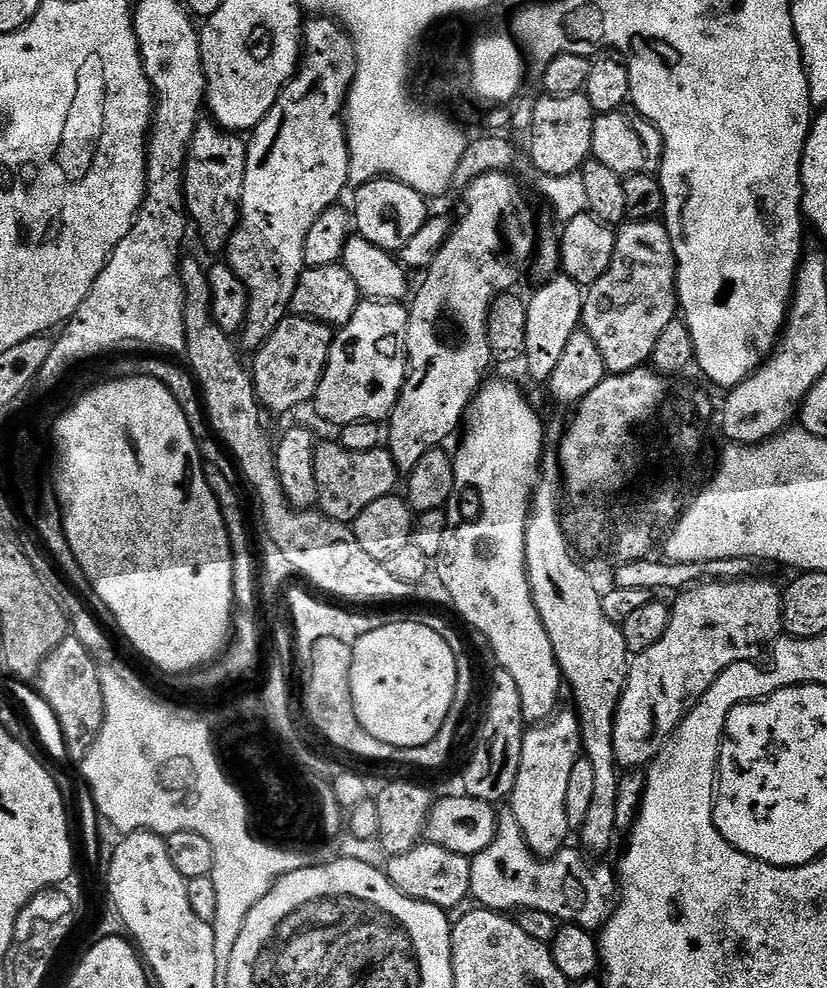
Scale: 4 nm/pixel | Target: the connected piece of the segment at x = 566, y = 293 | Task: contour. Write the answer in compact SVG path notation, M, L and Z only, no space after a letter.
M557 274L550 280L543 281L532 297L527 297L526 342L522 360L528 363L528 372L534 379L546 382L558 366L558 358L570 334L574 334L582 324L584 315L585 289L577 285L570 277Z

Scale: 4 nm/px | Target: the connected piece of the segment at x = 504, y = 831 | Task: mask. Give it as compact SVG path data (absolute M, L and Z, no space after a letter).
M504 806L499 809L496 817L496 837L486 850L471 857L470 870L470 896L479 907L489 912L502 912L516 914L521 910L542 910L542 914L550 914L555 920L564 924L576 924L580 928L589 930L603 929L612 916L613 907L618 899L618 876L608 862L590 862L583 851L568 852L561 850L554 859L535 856L518 826L518 818L514 818L511 807Z

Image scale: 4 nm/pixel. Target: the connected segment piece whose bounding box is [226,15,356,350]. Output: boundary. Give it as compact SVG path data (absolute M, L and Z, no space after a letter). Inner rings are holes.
M324 16L303 25L300 69L280 92L266 118L262 118L260 125L252 129L247 141L240 223L236 226L236 233L228 240L226 262L248 291L248 320L244 323L242 337L249 350L262 347L266 338L278 330L278 322L290 315L294 286L298 286L298 278L305 270L306 234L310 234L310 226L318 222L318 214L333 207L344 188L349 187L346 105L348 89L356 77L355 46L347 31L335 19Z

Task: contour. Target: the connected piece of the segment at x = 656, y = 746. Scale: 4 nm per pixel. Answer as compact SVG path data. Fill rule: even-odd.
M749 578L747 580L709 580L701 582L687 590L681 591L675 597L676 604L671 605L672 617L670 618L670 626L666 626L666 634L662 634L662 638L658 638L658 642L654 642L654 646L650 646L650 650L635 653L634 659L631 661L628 669L628 681L624 687L624 693L620 699L620 705L616 711L616 721L614 722L614 754L616 755L617 765L624 770L640 770L655 760L656 755L664 748L672 733L679 726L680 721L688 715L689 708L698 703L706 694L706 690L710 690L710 686L722 675L725 670L735 664L752 662L757 659L756 655L760 652L760 647L771 645L773 641L781 635L782 632L782 592L778 587L775 588L768 580L756 580L757 578Z

